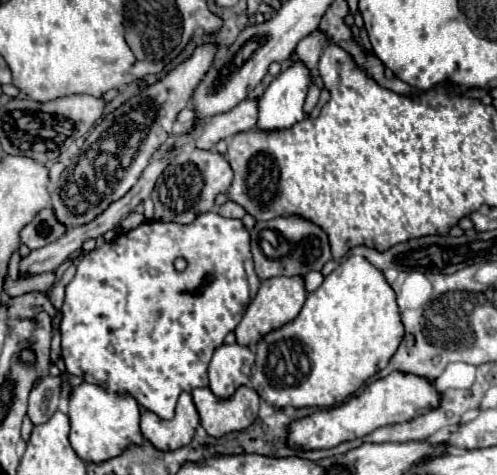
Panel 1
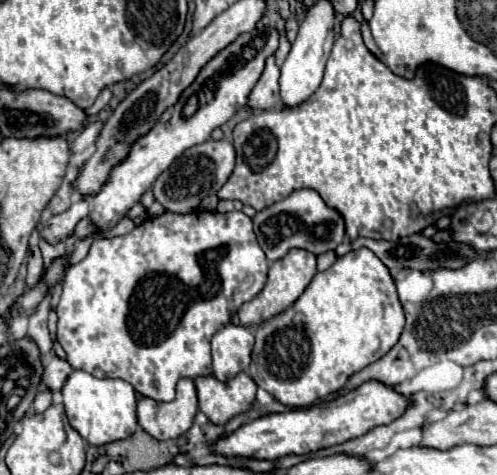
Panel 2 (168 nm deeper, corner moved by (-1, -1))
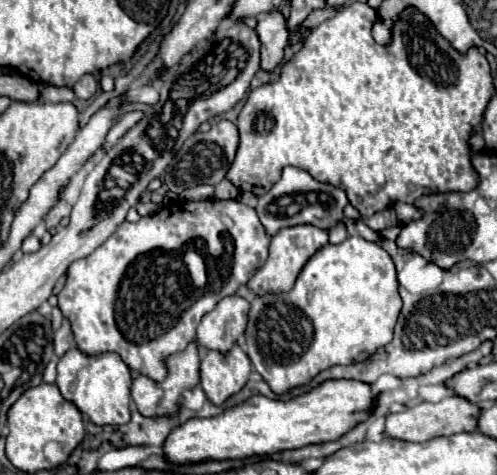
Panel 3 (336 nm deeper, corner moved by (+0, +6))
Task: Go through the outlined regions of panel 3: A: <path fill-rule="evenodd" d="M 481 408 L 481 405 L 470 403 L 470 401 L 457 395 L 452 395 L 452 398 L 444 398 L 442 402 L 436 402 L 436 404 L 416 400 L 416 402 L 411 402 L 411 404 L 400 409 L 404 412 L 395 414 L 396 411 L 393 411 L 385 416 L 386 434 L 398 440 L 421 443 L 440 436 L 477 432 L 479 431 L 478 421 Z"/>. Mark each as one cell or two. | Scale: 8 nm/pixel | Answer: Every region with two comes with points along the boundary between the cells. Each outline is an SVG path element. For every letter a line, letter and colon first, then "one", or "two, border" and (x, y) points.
A: one

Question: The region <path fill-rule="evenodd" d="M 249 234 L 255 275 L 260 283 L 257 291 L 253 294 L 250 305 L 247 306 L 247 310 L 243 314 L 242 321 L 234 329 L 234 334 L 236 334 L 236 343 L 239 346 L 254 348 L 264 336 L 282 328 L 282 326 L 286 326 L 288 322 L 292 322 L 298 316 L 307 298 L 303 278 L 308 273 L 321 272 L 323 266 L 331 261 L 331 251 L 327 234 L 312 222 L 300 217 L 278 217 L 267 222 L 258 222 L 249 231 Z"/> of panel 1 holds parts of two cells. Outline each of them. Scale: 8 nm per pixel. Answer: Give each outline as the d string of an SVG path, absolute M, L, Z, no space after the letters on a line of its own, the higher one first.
M278 217L267 222L258 222L249 231L250 248L255 275L259 281L277 277L304 277L311 272L321 272L323 266L331 261L330 243L327 234L321 228L300 217Z
M277 277L261 281L257 291L253 294L250 305L243 314L242 321L234 329L236 343L239 346L254 348L264 336L292 322L298 316L306 298L307 292L302 277Z

